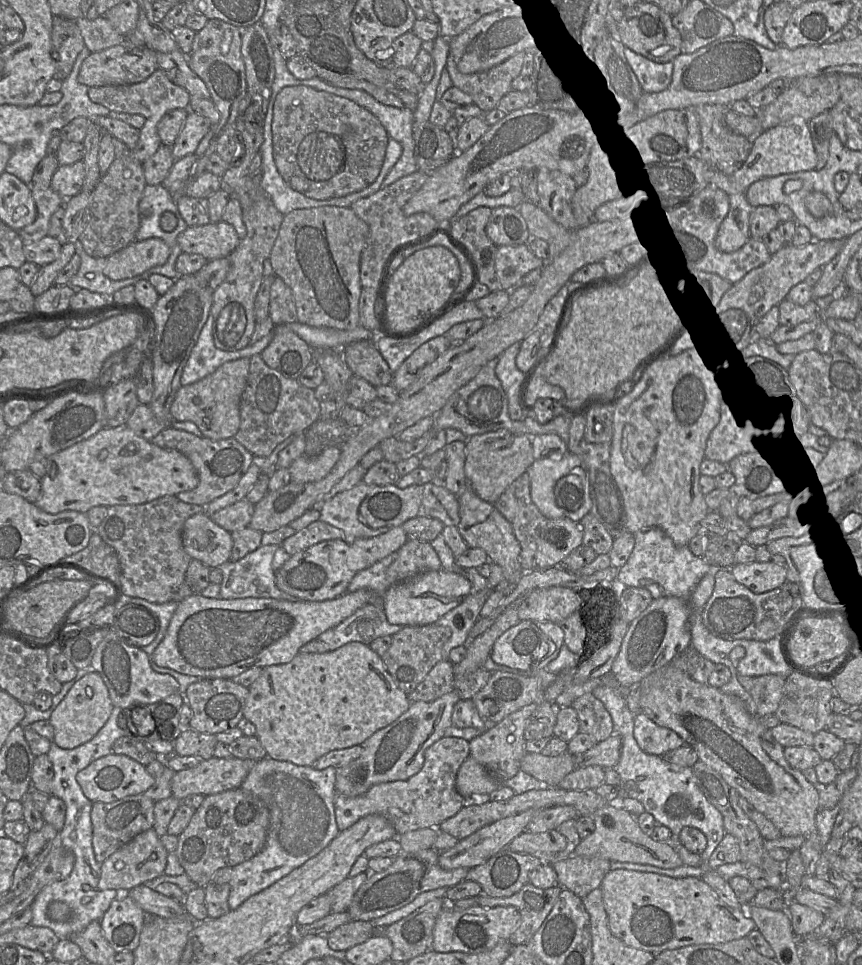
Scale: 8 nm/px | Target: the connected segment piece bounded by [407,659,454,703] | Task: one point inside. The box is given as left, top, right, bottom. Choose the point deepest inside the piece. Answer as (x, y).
(439, 681)

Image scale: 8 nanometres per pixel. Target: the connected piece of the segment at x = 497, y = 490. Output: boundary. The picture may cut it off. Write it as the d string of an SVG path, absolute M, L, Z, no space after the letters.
M506 429L469 437L464 465L468 487L483 501L494 504L535 461L531 439L528 435L513 434Z

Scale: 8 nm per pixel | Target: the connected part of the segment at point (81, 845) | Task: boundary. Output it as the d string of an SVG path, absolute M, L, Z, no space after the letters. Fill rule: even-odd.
M114 706L111 715L105 725L88 742L73 748L64 749L51 741L50 750L47 753L53 764L54 778L52 781L52 795L60 798L66 804L65 823L60 833L61 845L71 851L75 856L75 865L71 874L64 880L53 882L44 887L31 904L31 925L50 928L59 940L69 939L82 932L92 921L101 921L113 900L117 897L117 890L98 890L98 884L102 872L100 864L93 850L93 826L91 812L93 802L83 793L77 782L76 776L79 771L86 768L92 762L109 755L113 752L113 743L120 737L133 737L128 729L122 729L118 724L118 717L124 709ZM63 901L72 910L71 918L66 922L56 922L47 915L47 909L51 902Z

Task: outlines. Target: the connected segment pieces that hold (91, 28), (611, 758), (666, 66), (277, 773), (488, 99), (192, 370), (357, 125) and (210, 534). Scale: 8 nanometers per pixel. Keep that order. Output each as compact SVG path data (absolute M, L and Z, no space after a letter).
M98 16L94 20L80 18L76 21L85 46L90 52L99 52L121 44L128 39L118 33L111 23L103 16Z
M613 733L604 741L596 743L584 753L573 755L575 768L587 766L614 767L621 754L622 740L617 733Z
M628 47L624 48L624 55L643 92L660 92L669 86L672 78L673 61L655 62Z
M269 757L256 760L240 788L257 796L267 807L270 825L264 848L251 859L232 867L229 881L228 904L231 910L237 909L249 897L268 888L307 860L322 851L339 833L334 812L336 769L327 767L317 770L312 766L300 766L288 761L278 761Z
M518 51L488 70L463 74L457 69L453 57L448 55L446 69L453 86L470 95L474 104L483 113L487 113L494 109L501 98L512 90L511 82L520 75L525 56L525 51Z
M209 313L181 376L181 386L193 384L215 372L222 364L239 358L251 358L269 345L273 332L237 351L218 349L213 341L213 316Z
M304 84L286 86L277 94L271 130L279 174L293 190L315 200L343 197L372 184L389 140L381 122L366 108Z
M204 512L194 514L185 521L182 540L190 557L209 568L219 568L230 560L233 546L231 533L214 523Z

